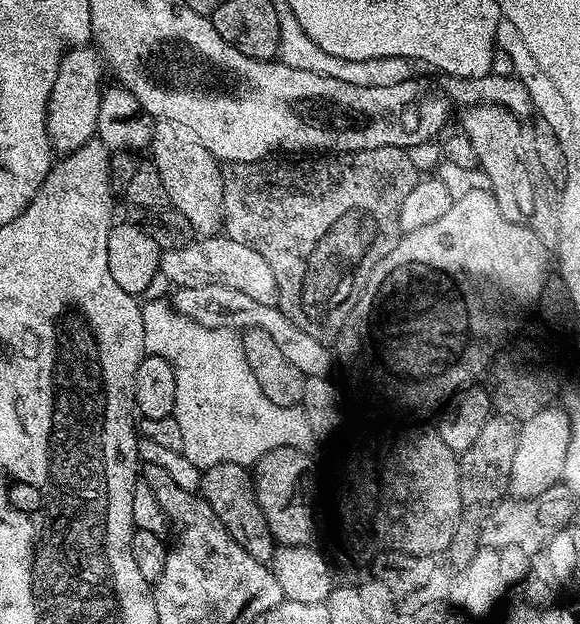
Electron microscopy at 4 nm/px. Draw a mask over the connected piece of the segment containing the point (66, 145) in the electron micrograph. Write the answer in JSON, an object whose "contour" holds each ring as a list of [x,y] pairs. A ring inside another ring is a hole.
{"contour":[[[75,45],[64,54],[57,69],[57,77],[53,81],[53,89],[47,106],[47,136],[51,138],[52,148],[59,153],[70,153],[83,147],[96,138],[95,126],[99,102],[103,99],[105,82],[103,83],[103,67],[99,64],[99,55],[91,45]]]}

